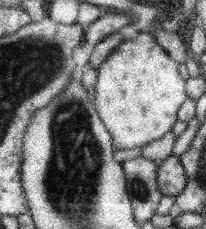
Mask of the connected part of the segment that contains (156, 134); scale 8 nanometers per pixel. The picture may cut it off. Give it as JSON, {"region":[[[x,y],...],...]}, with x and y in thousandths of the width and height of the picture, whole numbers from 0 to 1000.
{"region":[[[757,122],[723,144],[650,140],[641,166],[583,188],[524,253],[471,301],[476,332],[461,367],[466,463],[481,511],[505,515],[505,541],[558,607],[558,633],[583,655],[655,651],[782,607],[830,576],[854,541],[859,498],[903,441],[903,358],[874,341],[864,288],[903,271],[913,201],[845,131],[801,135]]]}

